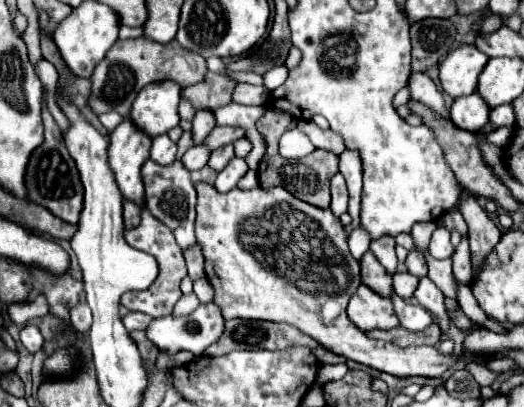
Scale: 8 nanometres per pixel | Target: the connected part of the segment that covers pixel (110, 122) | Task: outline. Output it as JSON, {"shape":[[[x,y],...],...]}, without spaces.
{"shape":[[[112,111],[112,113],[106,113],[106,115],[100,115],[100,121],[102,121],[102,125],[104,125],[108,131],[114,131],[114,129],[124,121],[124,117]]]}

